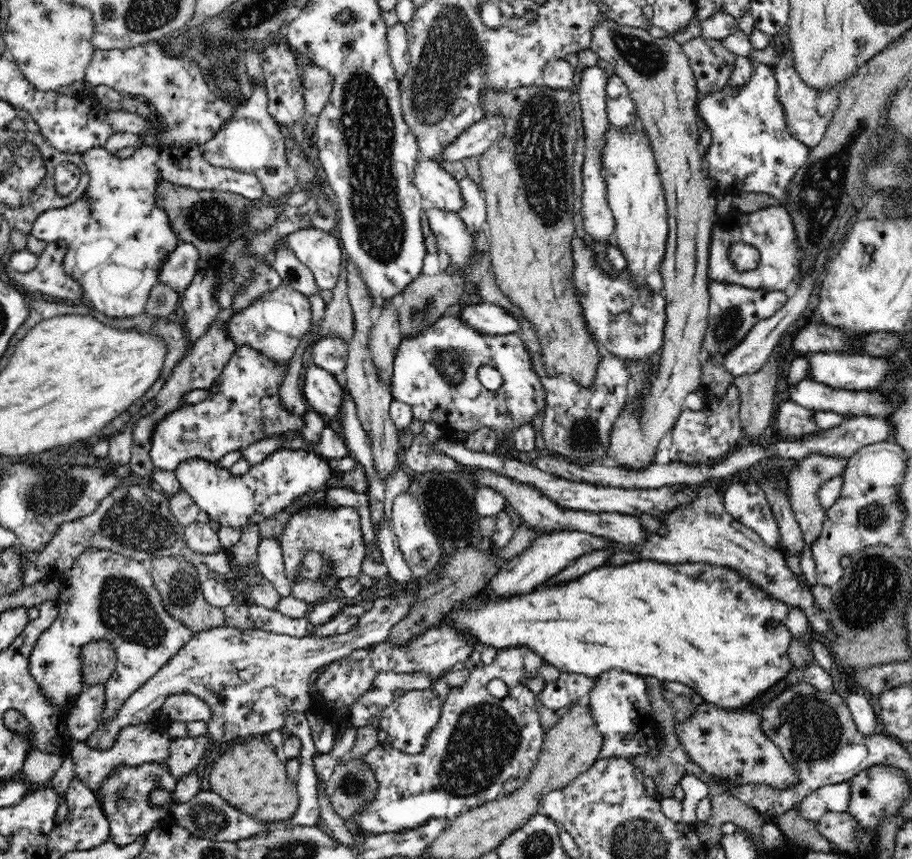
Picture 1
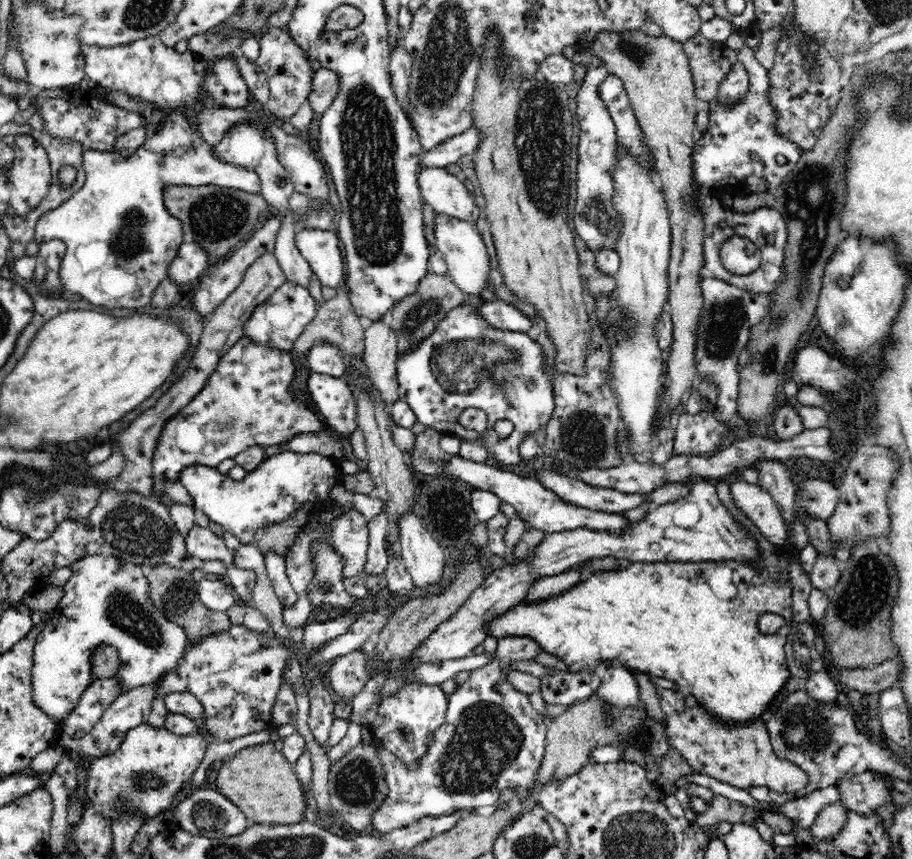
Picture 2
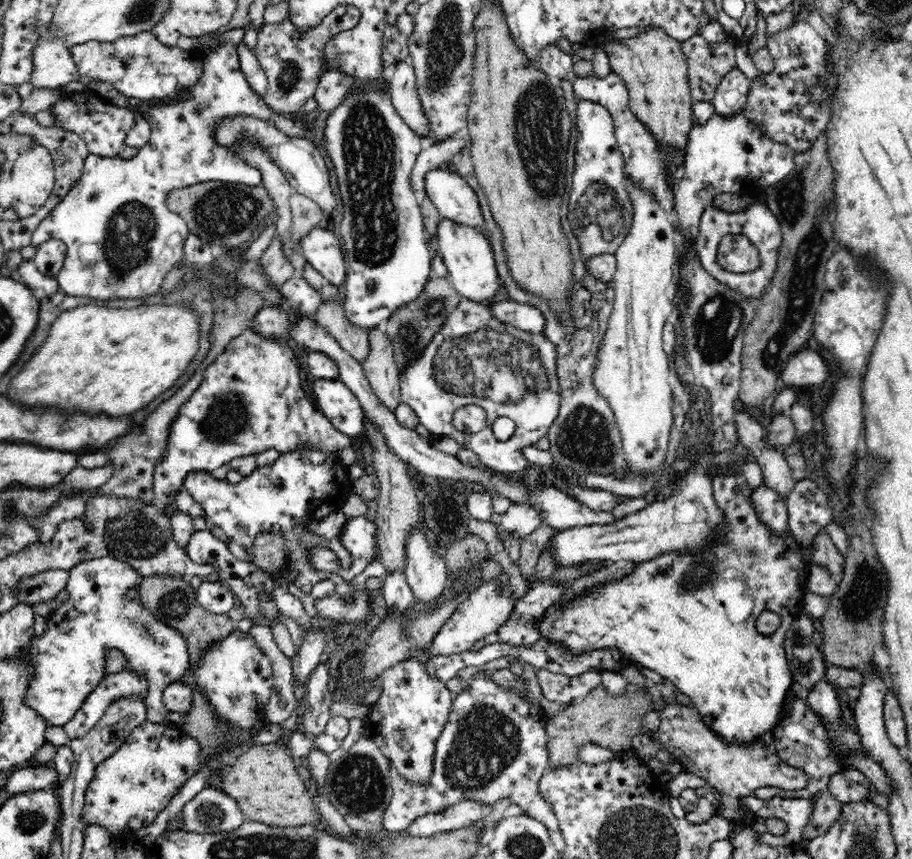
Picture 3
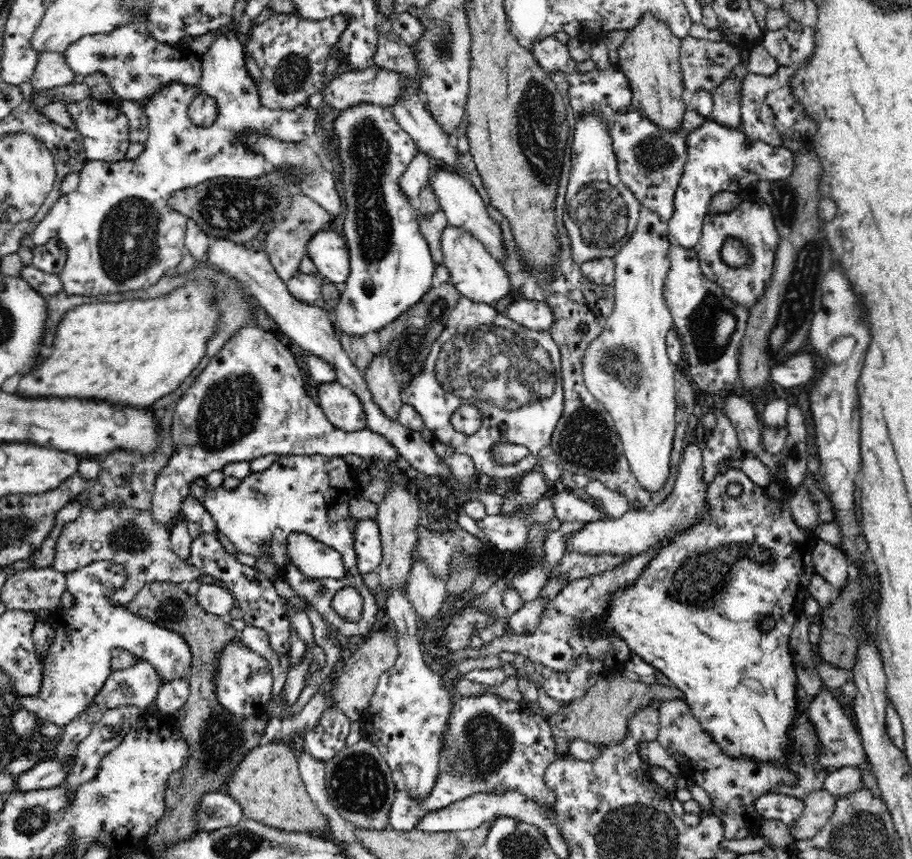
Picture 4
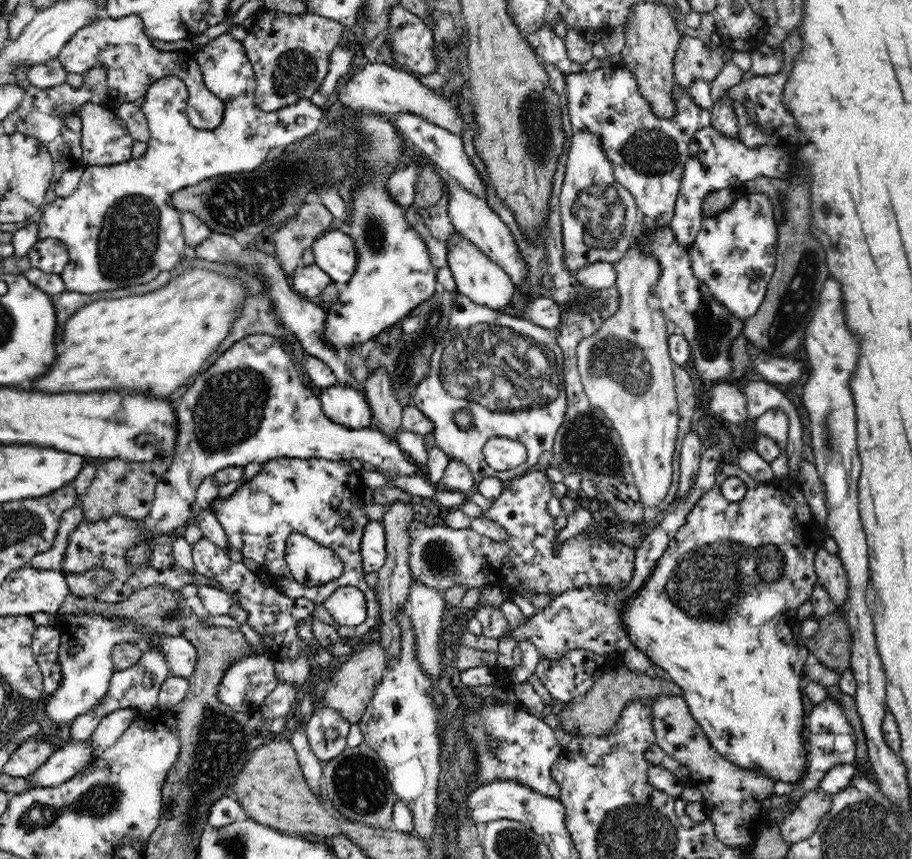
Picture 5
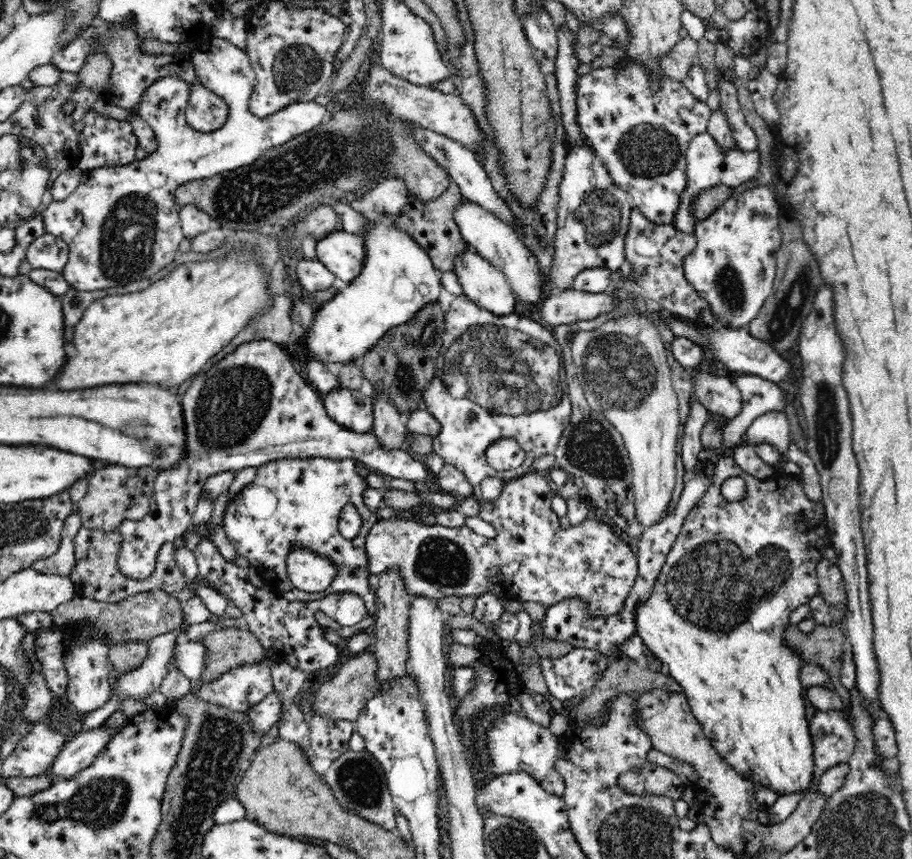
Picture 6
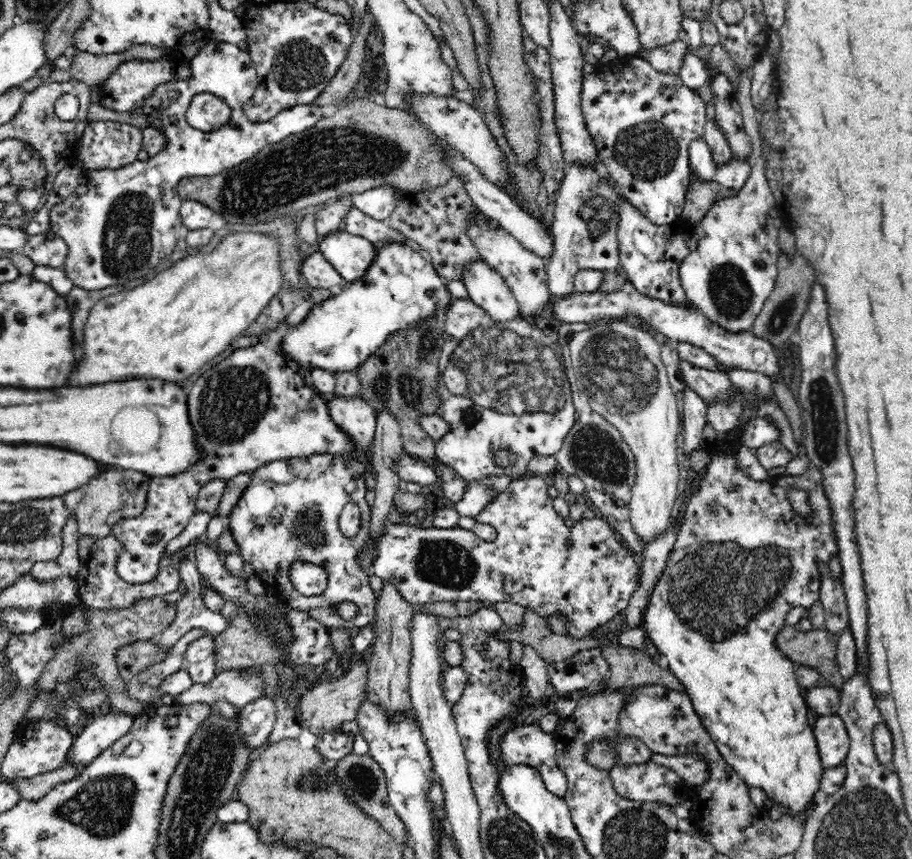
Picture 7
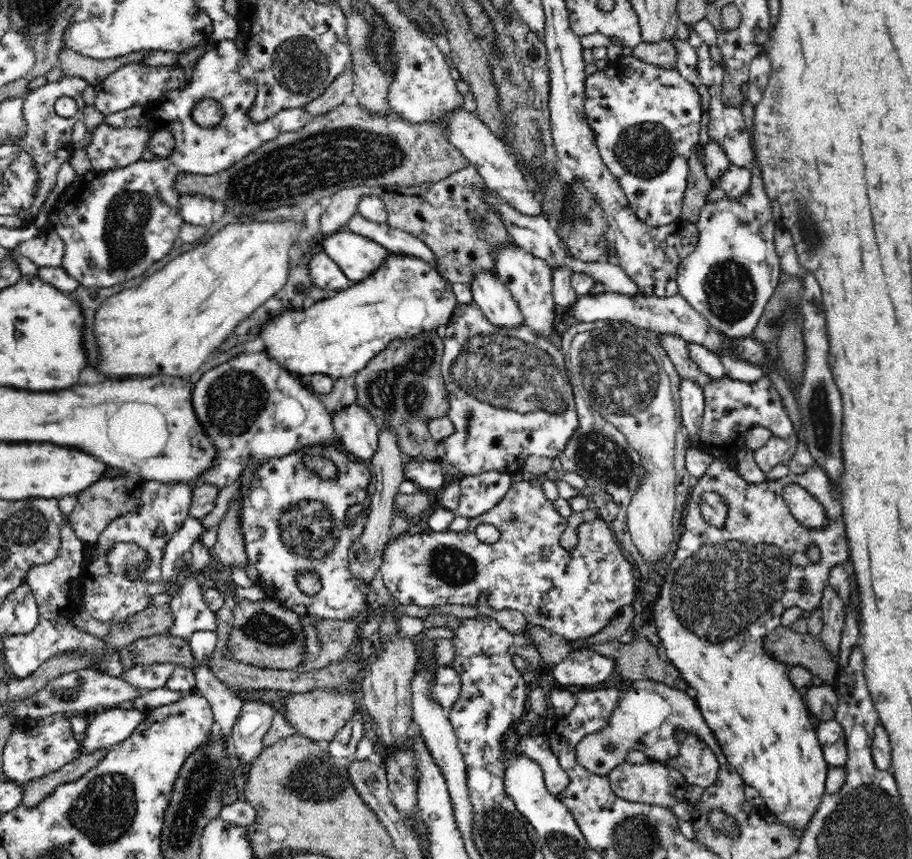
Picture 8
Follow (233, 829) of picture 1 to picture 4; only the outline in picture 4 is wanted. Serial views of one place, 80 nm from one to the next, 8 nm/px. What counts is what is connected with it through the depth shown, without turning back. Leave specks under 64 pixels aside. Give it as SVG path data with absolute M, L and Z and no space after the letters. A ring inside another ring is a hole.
M209 792L201 796L195 808L197 829L210 832L236 826L244 819L240 803L227 792Z

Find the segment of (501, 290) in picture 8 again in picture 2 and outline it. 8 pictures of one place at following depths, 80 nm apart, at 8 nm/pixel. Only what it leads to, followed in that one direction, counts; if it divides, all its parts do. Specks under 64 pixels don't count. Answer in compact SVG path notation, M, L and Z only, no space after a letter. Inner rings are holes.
M436 213L434 224L437 239L435 245L446 262L447 275L461 291L464 291L467 298L477 299L489 282L490 266L490 255L488 255L481 233L472 222L452 219L442 213Z

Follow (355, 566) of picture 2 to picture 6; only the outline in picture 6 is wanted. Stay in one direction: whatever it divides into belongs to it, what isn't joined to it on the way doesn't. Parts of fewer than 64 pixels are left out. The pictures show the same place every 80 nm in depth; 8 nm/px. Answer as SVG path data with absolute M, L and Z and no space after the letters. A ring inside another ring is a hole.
M531 471L527 475L507 480L502 494L497 500L486 501L481 506L479 518L488 522L497 533L492 539L482 538L482 546L476 544L458 544L454 528L440 525L426 526L419 519L413 521L381 520L376 521L368 532L365 549L371 574L384 574L388 570L402 573L402 582L406 585L407 595L411 599L426 596L428 600L439 600L458 594L480 599L484 595L508 596L532 600L542 604L547 611L550 607L565 601L582 601L586 605L585 614L589 618L608 618L625 607L635 580L638 578L637 555L628 542L614 534L612 526L603 519L586 519L580 530L562 530L559 516L553 511L551 502L556 496L550 489L547 475Z

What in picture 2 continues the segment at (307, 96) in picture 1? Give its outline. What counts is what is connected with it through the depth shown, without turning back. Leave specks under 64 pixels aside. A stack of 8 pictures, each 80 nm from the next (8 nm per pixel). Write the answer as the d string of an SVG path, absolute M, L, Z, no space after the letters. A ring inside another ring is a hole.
M316 67L313 74L313 88L309 94L309 102L314 113L324 113L332 104L339 91L339 76L335 71L324 67Z

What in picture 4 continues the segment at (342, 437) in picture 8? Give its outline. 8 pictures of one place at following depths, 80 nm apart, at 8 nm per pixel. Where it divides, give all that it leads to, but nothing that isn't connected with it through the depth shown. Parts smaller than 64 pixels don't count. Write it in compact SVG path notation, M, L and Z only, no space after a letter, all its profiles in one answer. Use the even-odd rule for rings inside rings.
M337 381L318 388L320 408L329 421L348 433L367 428L365 407L357 393Z

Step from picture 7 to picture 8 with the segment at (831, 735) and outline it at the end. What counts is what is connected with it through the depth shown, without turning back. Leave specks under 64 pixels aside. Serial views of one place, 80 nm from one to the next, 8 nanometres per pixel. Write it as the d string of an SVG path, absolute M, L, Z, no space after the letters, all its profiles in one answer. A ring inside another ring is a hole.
M836 719L820 721L815 731L826 762L835 767L844 767L848 749L842 725Z

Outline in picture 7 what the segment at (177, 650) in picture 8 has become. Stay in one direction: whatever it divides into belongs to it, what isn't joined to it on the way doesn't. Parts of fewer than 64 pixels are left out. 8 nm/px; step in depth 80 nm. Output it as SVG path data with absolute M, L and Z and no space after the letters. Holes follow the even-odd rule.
M156 638L138 640L116 650L115 661L122 679L131 682L138 672L169 655L171 648L163 652L155 642Z

